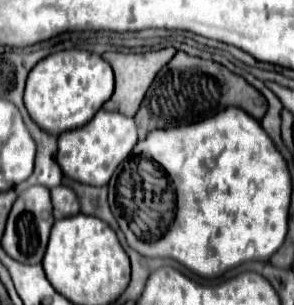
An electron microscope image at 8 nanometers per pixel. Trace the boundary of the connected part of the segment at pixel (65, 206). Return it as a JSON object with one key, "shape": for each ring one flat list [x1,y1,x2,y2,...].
{"shape":[[67,186,51,188,51,202,53,202,53,216,55,216,55,220,67,218,67,216,73,216,73,214,79,212,77,196]]}

